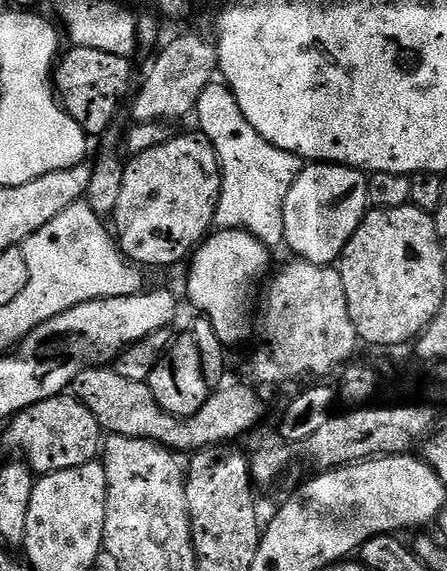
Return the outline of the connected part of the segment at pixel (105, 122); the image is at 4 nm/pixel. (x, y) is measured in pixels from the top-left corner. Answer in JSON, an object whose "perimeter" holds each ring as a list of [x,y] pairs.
{"perimeter":[[[78,45],[69,50],[69,53],[67,50],[56,62],[54,70],[56,95],[67,113],[82,126],[89,138],[96,139],[115,123],[120,108],[123,105],[125,108],[133,92],[133,62],[122,55],[110,55],[110,51],[94,47]]]}

